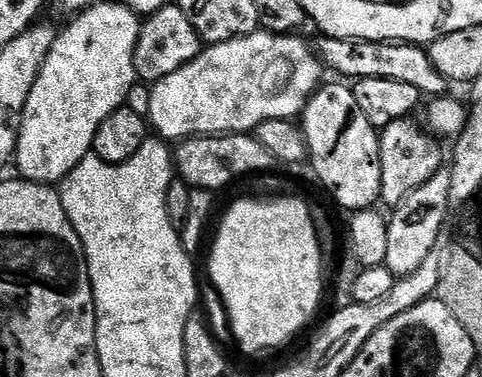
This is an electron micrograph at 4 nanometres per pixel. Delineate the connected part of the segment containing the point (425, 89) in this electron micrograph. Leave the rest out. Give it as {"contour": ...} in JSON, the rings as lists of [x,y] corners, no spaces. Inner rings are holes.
{"contour":[[[318,38],[315,50],[324,66],[334,71],[334,76],[344,77],[349,81],[366,79],[367,77],[383,77],[387,81],[404,81],[407,85],[415,85],[425,97],[441,97],[450,90],[449,80],[431,65],[431,57],[424,46],[416,43],[394,41],[367,41],[366,39],[331,39]],[[341,75],[346,75],[341,76]]]}

